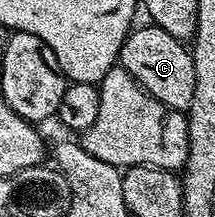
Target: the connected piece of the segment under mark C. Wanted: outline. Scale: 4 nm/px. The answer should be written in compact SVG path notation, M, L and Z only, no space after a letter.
M144 25L129 31L119 64L148 94L155 96L155 100L173 110L188 111L195 92L195 64L190 47L182 39L171 36L171 32L163 32L163 28Z

